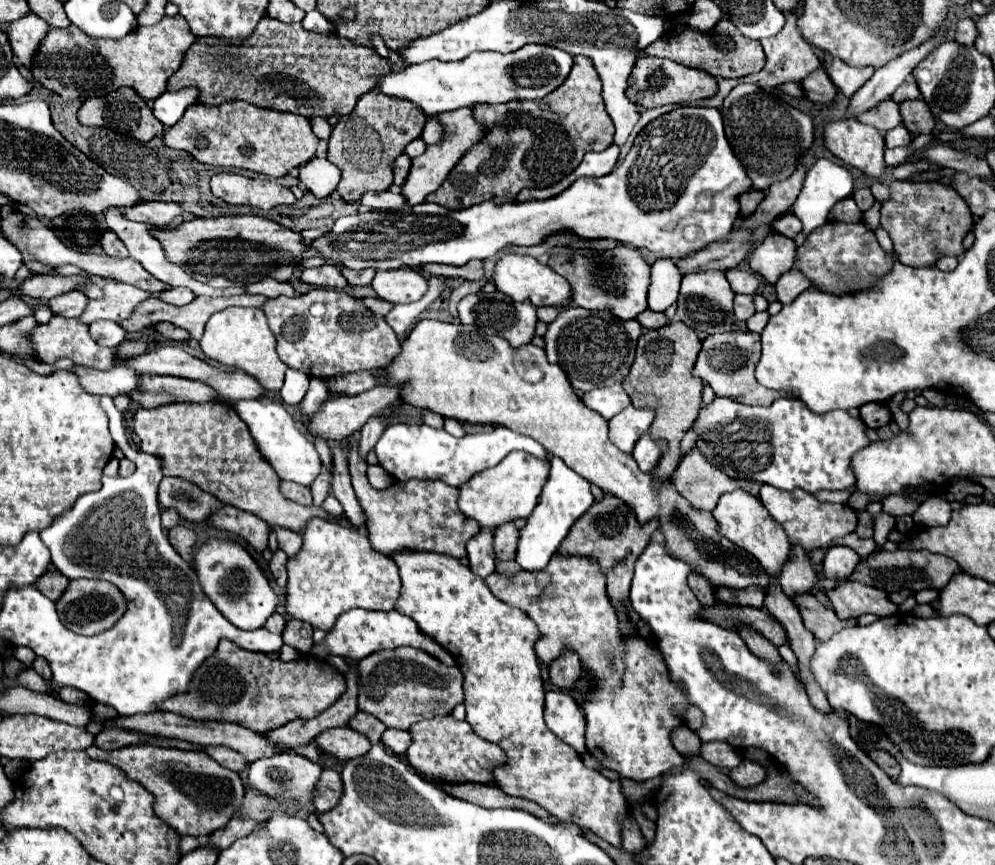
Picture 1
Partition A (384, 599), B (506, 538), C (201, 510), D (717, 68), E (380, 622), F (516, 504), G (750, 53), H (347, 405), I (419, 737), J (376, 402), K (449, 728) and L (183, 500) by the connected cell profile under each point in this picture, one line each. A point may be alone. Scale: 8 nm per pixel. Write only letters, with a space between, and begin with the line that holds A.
A
B
C L
D G
E
F
H J
I K

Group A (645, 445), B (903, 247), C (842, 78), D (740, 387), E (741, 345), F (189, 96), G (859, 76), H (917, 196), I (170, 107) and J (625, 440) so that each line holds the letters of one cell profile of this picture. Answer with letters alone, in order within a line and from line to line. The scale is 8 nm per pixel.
A
B H
C G
D E
F I
J

